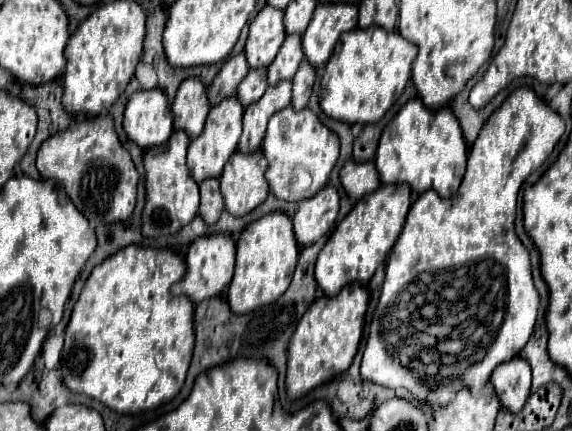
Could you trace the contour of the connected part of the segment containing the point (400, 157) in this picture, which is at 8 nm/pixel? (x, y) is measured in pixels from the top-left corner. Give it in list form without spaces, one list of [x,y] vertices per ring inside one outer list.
[[[420,97],[408,101],[384,129],[374,163],[382,183],[408,183],[416,193],[434,189],[440,197],[452,197],[466,171],[466,143],[456,115],[448,107],[430,111]]]

